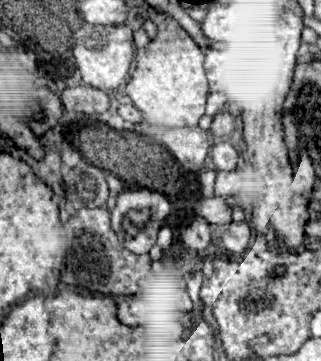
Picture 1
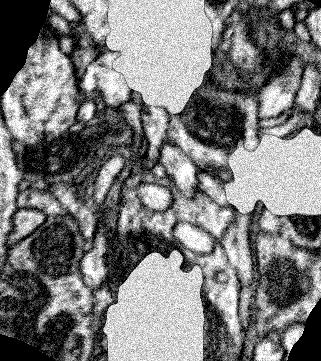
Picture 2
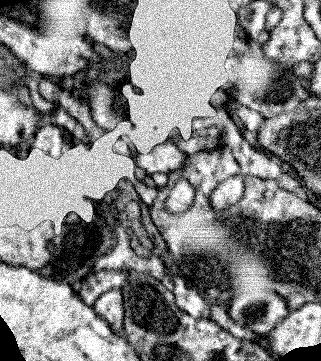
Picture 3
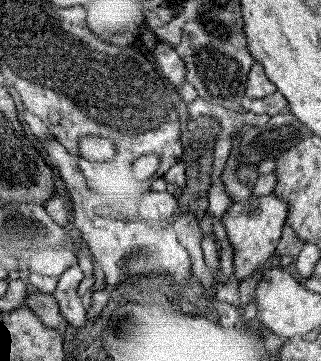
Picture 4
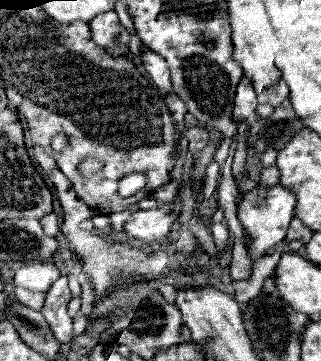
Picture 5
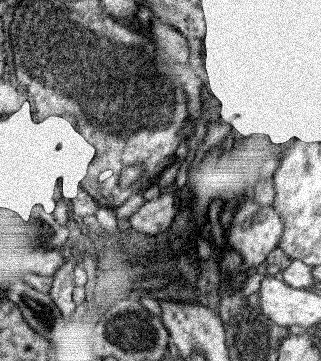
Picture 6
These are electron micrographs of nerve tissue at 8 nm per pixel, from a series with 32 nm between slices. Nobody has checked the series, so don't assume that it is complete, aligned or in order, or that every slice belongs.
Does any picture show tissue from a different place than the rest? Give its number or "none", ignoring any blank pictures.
1

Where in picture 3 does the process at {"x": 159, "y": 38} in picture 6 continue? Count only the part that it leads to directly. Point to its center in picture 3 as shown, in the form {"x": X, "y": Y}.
{"x": 186, "y": 298}

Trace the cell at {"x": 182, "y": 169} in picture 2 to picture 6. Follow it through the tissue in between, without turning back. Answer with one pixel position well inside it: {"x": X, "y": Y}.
{"x": 155, "y": 216}

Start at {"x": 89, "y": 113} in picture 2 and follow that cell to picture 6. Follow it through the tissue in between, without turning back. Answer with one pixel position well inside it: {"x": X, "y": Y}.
{"x": 264, "y": 195}

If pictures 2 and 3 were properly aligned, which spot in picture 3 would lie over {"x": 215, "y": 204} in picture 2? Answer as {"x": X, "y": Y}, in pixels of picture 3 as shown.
{"x": 214, "y": 151}

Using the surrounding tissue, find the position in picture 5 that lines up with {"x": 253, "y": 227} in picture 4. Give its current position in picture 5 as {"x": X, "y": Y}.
{"x": 262, "y": 218}

